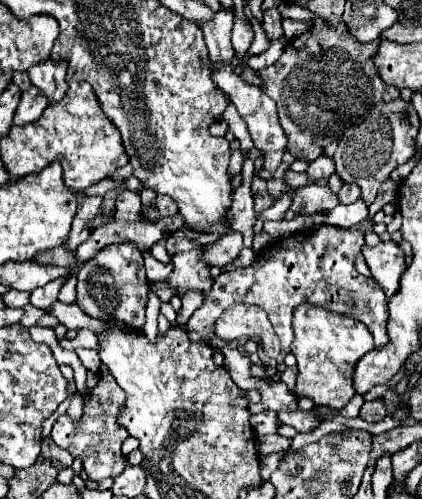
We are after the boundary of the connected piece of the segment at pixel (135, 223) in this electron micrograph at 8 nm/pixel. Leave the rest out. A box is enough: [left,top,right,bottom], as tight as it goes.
[72,189,184,271]

